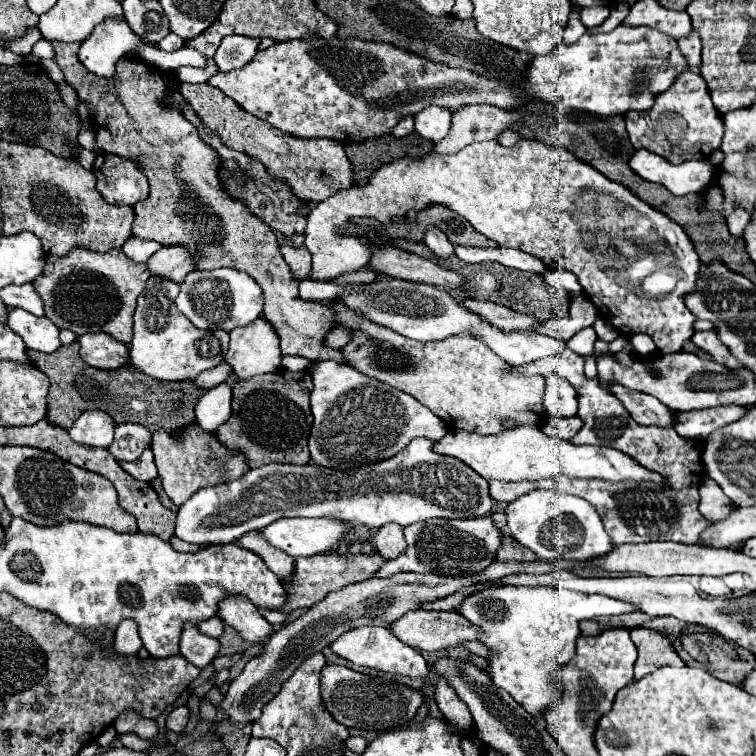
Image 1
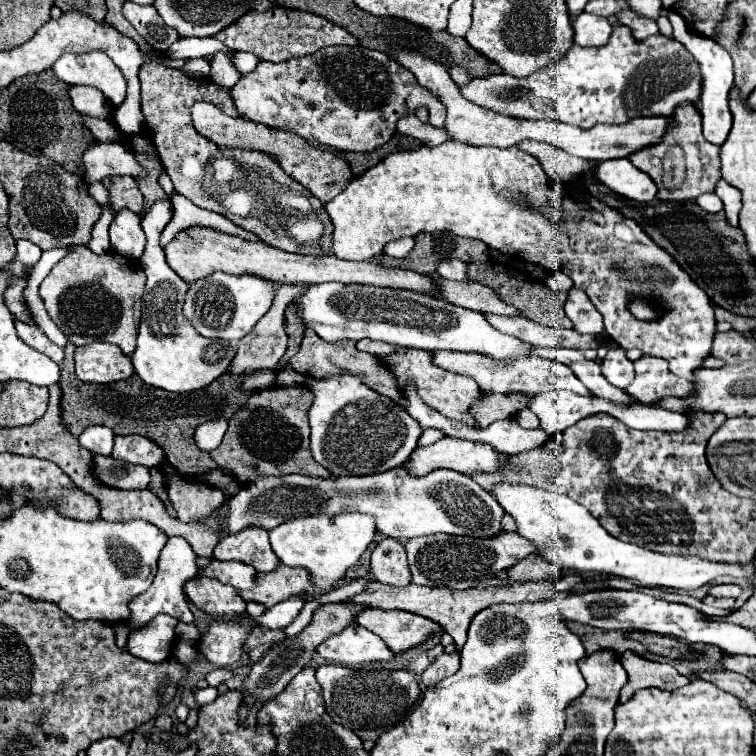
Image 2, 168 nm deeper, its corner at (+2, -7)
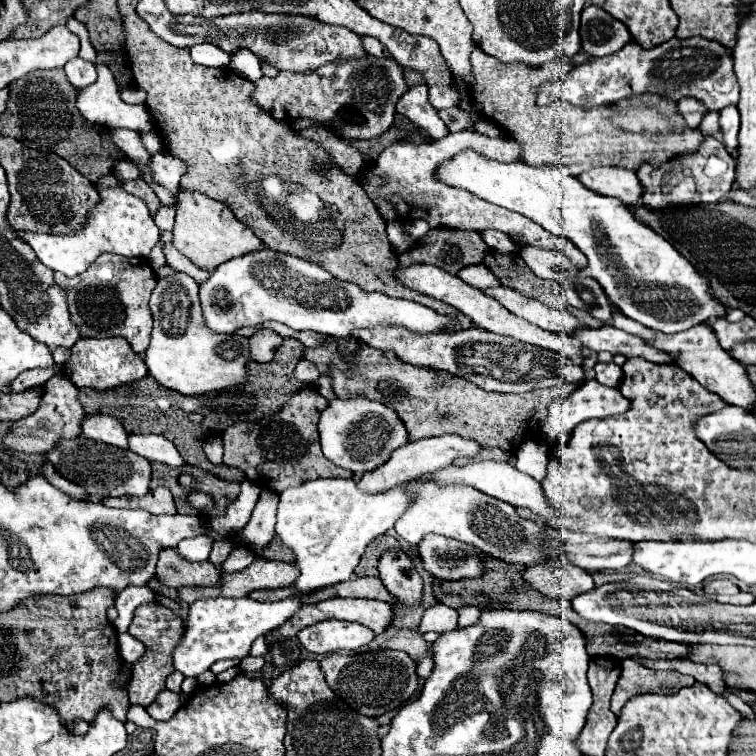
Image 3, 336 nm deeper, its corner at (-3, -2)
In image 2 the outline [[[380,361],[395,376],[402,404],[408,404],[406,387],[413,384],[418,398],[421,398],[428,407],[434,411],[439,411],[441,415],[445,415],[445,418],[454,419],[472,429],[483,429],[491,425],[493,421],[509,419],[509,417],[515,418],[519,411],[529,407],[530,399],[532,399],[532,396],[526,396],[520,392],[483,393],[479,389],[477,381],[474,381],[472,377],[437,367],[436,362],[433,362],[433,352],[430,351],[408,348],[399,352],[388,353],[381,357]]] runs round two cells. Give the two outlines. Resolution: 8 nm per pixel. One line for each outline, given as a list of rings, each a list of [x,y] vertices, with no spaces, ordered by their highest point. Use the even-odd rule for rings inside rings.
[[[408,348],[399,352],[388,353],[381,357],[380,361],[395,376],[402,404],[408,404],[406,387],[413,384],[418,398],[421,398],[422,402],[426,403],[428,407],[431,407],[434,411],[439,411],[441,415],[445,415],[445,418],[463,423],[466,427],[478,428],[477,420],[472,414],[472,407],[481,404],[484,393],[472,377],[437,367],[436,362],[433,362],[433,352],[420,349]]]
[[[484,393],[481,404],[472,407],[472,414],[477,420],[478,428],[486,428],[493,421],[502,419],[515,418],[517,413],[522,409],[529,407],[532,396],[524,394],[507,393],[493,394]]]

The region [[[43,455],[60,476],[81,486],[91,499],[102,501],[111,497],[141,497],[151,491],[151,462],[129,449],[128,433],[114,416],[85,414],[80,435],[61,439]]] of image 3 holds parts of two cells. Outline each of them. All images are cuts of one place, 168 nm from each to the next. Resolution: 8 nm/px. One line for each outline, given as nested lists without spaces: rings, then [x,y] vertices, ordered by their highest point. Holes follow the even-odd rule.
[[[85,414],[81,433],[95,442],[103,442],[117,448],[129,449],[128,433],[118,418],[108,414]]]
[[[81,433],[76,438],[61,439],[50,452],[43,455],[60,476],[81,486],[91,499],[102,501],[111,497],[141,497],[151,491],[151,462],[130,449],[95,442]]]

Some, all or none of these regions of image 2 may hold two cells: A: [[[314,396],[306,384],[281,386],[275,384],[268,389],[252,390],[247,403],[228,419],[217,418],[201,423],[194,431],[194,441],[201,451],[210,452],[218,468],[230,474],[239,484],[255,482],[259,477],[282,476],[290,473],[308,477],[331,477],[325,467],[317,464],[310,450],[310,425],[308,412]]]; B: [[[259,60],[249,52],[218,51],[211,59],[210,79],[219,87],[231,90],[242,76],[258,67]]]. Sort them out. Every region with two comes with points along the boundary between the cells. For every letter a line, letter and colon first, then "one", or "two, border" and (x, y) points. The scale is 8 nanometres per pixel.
A: two, border (228, 420), (222, 439), (209, 451)
B: two, border (232, 53), (231, 60), (241, 76)

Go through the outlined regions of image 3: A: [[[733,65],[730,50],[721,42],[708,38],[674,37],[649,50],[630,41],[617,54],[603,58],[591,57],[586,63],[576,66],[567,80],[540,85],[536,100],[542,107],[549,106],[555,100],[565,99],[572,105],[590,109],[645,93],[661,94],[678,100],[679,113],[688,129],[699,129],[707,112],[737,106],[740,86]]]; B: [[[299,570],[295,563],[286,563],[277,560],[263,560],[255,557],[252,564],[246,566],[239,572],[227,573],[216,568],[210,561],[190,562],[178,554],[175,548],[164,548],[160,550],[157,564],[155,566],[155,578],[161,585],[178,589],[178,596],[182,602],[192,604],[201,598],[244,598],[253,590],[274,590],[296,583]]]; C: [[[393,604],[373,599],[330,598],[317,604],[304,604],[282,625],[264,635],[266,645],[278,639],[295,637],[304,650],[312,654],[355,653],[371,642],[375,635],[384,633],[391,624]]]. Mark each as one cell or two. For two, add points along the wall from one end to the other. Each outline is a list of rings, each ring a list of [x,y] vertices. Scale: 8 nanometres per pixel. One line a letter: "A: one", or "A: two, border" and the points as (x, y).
A: two, border (678, 100), (684, 96), (695, 97), (709, 110)
B: two, border (220, 570), (219, 579), (216, 584), (203, 586), (182, 585), (178, 589)
C: two, border (375, 634), (362, 623), (331, 618), (306, 625), (295, 636)

